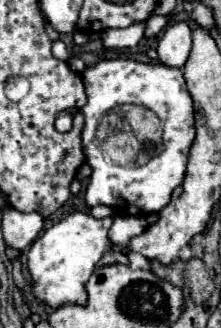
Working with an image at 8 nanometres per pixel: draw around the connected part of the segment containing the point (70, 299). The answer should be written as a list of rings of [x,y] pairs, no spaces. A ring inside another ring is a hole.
[[[76,211],[66,215],[62,221],[54,223],[50,229],[46,229],[28,251],[28,273],[32,277],[32,295],[52,307],[64,307],[64,305],[86,305],[88,293],[86,283],[90,275],[94,273],[100,257],[110,251],[108,241],[108,229],[112,219],[96,219],[88,213]]]

